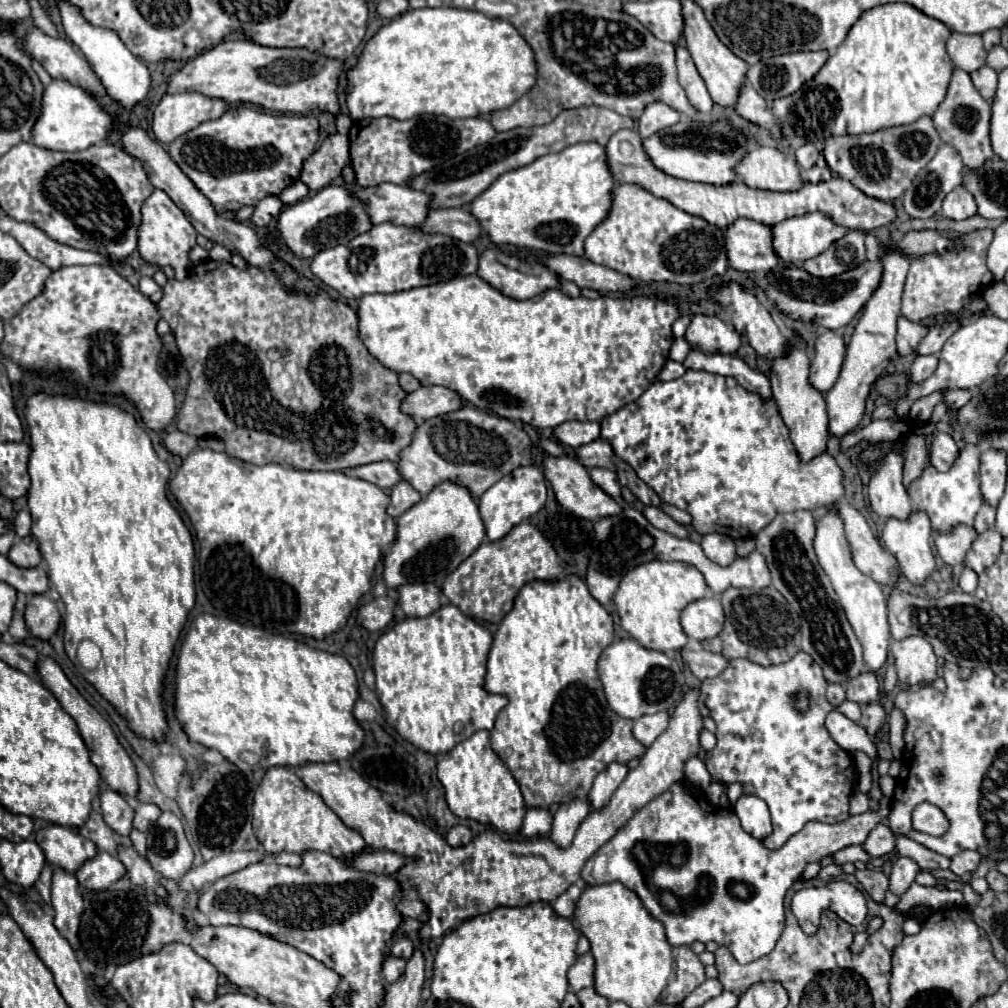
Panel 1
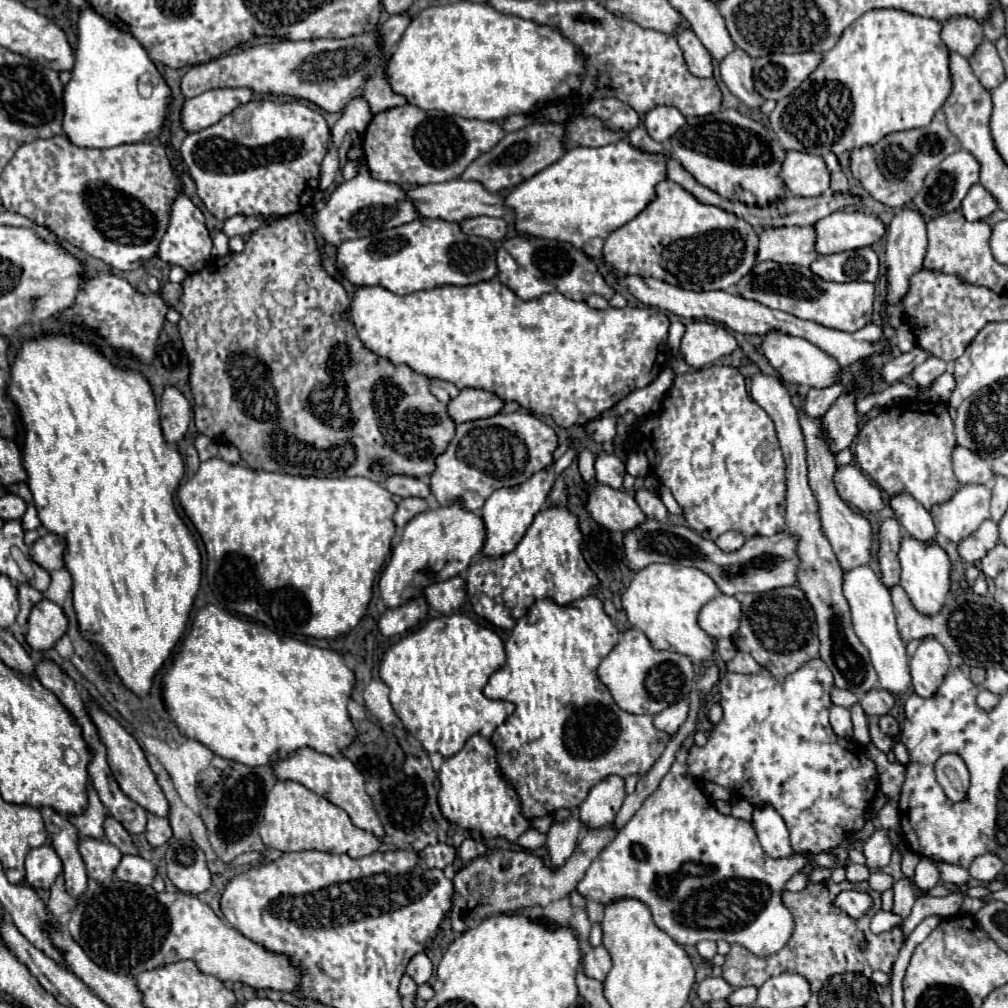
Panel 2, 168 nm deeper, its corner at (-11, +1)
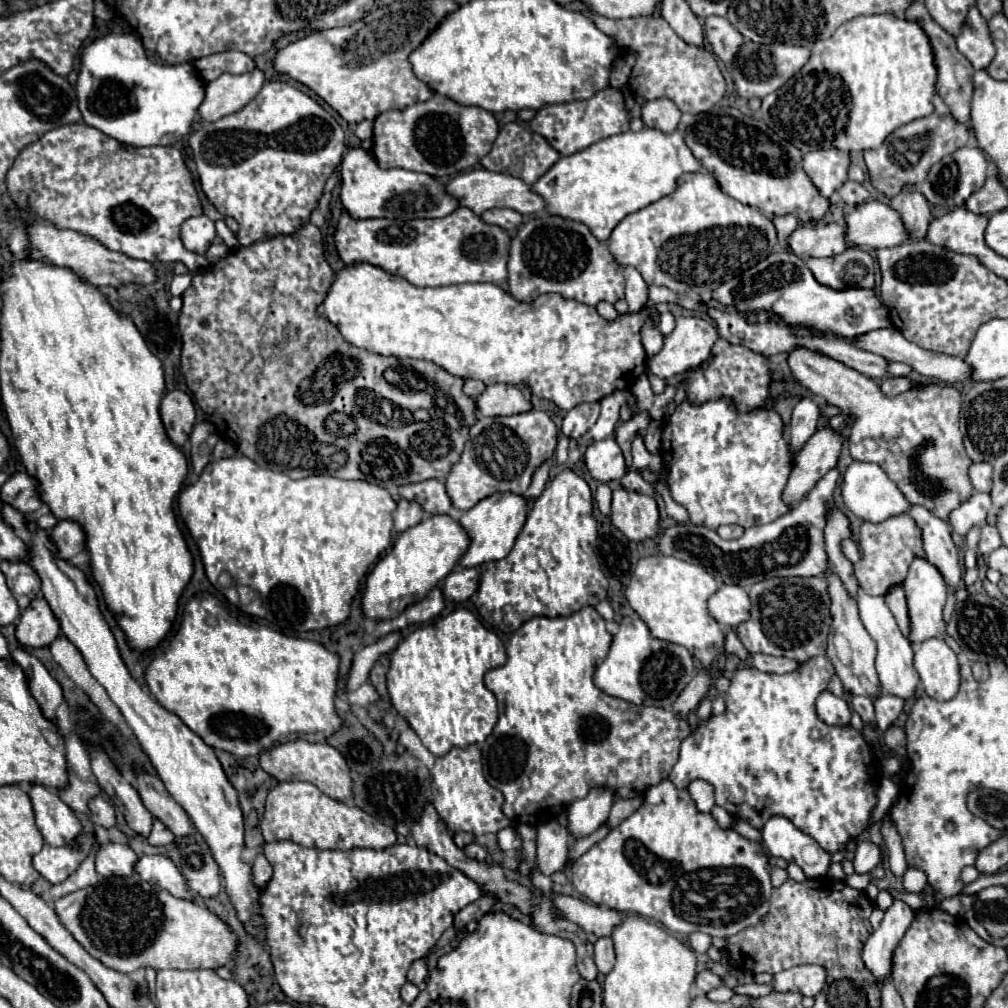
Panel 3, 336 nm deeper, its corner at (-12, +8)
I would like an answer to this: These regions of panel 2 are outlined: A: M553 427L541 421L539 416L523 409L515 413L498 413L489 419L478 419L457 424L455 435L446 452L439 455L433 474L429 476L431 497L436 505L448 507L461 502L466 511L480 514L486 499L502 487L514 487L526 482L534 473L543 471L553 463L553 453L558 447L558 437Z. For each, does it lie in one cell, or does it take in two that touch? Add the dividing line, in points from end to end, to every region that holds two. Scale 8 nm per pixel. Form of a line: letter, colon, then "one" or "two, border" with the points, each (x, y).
A: one

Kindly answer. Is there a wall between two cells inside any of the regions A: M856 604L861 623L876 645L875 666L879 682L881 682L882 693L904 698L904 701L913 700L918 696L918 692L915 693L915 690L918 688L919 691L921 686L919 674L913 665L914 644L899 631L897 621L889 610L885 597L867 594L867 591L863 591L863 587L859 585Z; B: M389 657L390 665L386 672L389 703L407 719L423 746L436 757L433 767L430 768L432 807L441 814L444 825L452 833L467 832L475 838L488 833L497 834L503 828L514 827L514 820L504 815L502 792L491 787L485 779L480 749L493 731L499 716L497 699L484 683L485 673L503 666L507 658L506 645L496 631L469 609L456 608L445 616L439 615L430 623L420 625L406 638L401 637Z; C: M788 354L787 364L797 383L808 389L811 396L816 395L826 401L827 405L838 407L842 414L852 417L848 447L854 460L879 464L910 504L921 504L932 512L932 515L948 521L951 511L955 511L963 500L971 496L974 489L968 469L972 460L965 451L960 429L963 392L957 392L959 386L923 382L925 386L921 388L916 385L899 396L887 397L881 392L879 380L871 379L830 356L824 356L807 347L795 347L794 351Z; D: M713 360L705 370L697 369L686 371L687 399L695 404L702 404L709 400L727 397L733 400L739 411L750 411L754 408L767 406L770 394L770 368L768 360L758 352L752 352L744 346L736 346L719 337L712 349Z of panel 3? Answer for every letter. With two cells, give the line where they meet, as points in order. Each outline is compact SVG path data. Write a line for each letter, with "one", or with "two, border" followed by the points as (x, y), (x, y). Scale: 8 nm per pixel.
A: one
B: two, border (480, 746), (474, 743), (464, 747), (454, 746), (443, 755), (436, 757)
C: one
D: one

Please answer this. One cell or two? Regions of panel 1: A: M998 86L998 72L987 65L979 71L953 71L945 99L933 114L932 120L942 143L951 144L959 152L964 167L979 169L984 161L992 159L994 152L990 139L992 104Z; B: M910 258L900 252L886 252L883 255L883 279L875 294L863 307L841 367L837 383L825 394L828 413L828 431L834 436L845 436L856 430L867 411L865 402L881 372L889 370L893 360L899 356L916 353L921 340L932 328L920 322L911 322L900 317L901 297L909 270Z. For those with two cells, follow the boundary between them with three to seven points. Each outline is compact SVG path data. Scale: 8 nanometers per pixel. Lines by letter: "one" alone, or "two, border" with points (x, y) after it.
A: two, border (970, 73), (972, 85), (991, 105)
B: two, border (900, 317), (896, 321), (895, 334), (896, 351), (900, 355)

